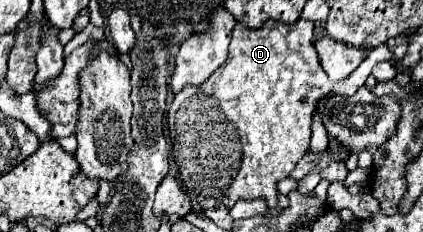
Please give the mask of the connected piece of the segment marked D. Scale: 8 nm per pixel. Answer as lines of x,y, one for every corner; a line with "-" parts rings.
268,20
256,30
237,22
232,31
228,60
202,86
186,86
174,96
174,102
168,110
168,130
174,150
174,162
180,168
180,180
184,184
184,190
198,206
232,208
240,198
266,198
266,204
274,208
278,202
276,182
286,178
308,150
316,102
329,92
353,96
365,84
373,67
381,61
390,62
398,72
406,72
402,68
402,62
394,60
394,54
387,45
381,44
368,53
366,59
348,78
333,82
320,66
312,42
312,30
314,24
310,20
298,20
294,24
280,24

